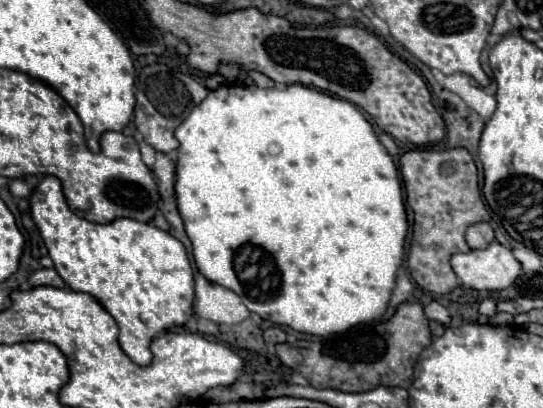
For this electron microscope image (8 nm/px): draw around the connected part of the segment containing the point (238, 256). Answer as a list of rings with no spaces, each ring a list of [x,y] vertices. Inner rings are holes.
[[[227,84],[217,90],[211,90],[209,96],[201,104],[197,104],[197,108],[193,108],[193,112],[175,130],[175,138],[179,140],[175,182],[177,206],[185,222],[185,232],[193,244],[195,264],[207,280],[233,290],[237,296],[241,296],[245,306],[261,318],[315,336],[345,332],[357,324],[373,322],[385,314],[391,292],[395,288],[395,272],[403,262],[409,226],[397,166],[385,146],[379,142],[373,126],[357,106],[303,84],[277,84],[274,88],[259,88],[255,84]]]

